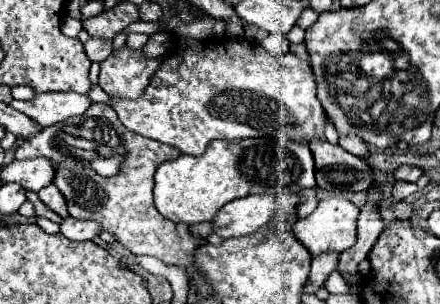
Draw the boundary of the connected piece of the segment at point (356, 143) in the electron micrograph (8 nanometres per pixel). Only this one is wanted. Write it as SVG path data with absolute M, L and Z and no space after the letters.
M349 134L349 136L339 136L339 146L345 148L347 152L355 154L355 156L361 156L361 158L369 156L369 148L367 148L367 144L365 144L361 138L353 136L353 134Z

